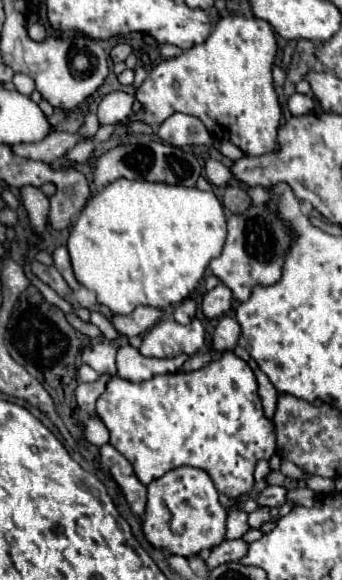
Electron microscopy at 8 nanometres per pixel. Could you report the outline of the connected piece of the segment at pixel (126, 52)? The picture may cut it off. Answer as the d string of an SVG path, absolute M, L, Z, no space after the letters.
M117 43L113 49L111 49L111 61L113 63L121 63L121 61L125 61L129 55L131 55L131 45L127 45L127 43Z

